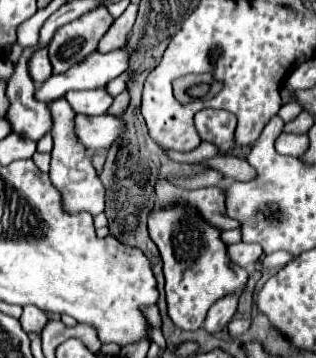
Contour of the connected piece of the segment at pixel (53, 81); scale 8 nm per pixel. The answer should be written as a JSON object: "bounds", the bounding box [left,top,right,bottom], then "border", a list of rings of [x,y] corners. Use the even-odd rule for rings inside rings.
{"bounds":[36,47,130,101],"border":[[[128,47],[114,49],[110,53],[90,53],[84,61],[76,63],[72,69],[60,75],[52,75],[46,83],[36,89],[38,101],[54,101],[64,97],[72,89],[98,89],[104,87],[108,81],[118,77],[122,71],[128,69],[130,51]]]}

